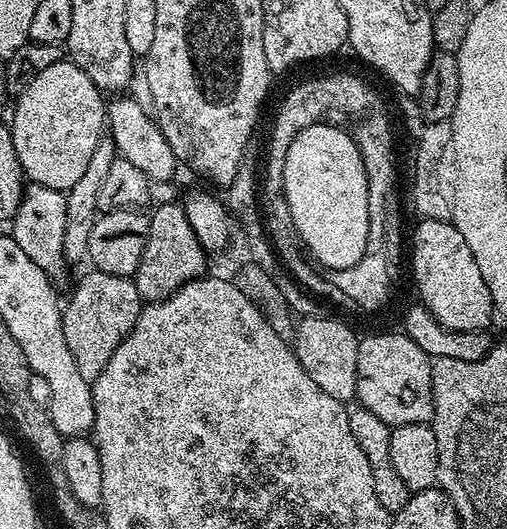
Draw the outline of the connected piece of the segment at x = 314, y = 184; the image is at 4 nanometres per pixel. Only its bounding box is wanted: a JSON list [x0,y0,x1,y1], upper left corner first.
[283,123,369,271]

